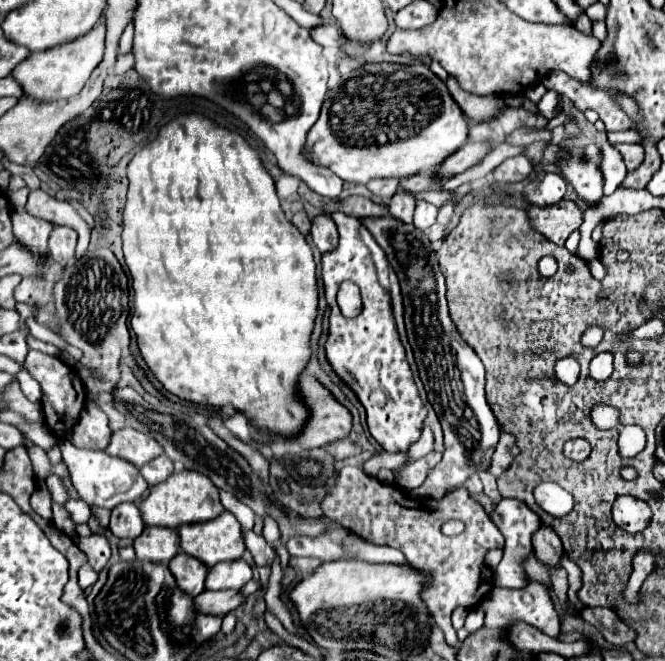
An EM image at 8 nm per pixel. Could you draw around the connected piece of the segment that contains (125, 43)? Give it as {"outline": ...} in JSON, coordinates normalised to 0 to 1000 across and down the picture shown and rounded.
{"outline":[[[200,32],[195,33],[194,39],[191,39],[180,57],[179,62],[179,80],[188,82],[194,79],[200,68],[200,54],[202,54],[202,39]]]}

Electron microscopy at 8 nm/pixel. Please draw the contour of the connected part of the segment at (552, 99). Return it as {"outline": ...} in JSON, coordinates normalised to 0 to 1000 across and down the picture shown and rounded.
{"outline":[[[826,136],[817,151],[811,154],[811,169],[823,179],[823,182],[832,182],[838,172],[835,172],[835,163],[838,163],[838,139],[835,136]]]}

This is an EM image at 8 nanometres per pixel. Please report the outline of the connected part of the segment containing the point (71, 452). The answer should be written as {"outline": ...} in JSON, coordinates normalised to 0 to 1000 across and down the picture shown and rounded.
{"outline":[[[98,663],[89,666],[89,678],[95,687],[95,699],[104,708],[110,735],[116,738],[119,750],[137,766],[170,772],[182,759],[209,759],[212,747],[224,738],[209,708],[203,708],[200,702],[191,702],[191,696],[179,696],[176,690],[173,693],[161,690],[161,684],[155,681],[119,681]]]}

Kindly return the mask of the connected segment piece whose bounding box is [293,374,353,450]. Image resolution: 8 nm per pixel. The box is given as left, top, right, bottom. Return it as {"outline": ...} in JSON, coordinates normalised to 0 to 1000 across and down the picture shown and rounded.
{"outline":[[[456,566],[450,590],[456,593],[459,611],[465,614],[468,635],[441,669],[447,669],[456,681],[468,681],[525,660],[531,644],[525,620],[507,608],[504,599],[474,569]]]}

